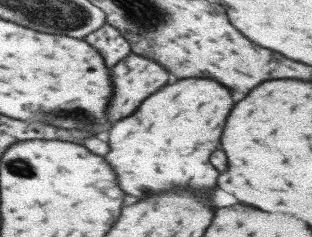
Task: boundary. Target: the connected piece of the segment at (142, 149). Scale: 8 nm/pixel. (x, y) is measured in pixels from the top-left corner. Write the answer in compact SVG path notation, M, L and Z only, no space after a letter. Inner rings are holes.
M179 79L175 83L163 85L159 91L148 95L141 103L141 107L137 107L137 111L113 123L109 128L109 135L106 135L109 153L103 157L115 171L117 185L123 189L123 193L133 195L137 199L147 197L149 191L159 193L171 187L193 191L213 189L217 171L209 165L209 155L219 147L221 129L231 107L233 107L231 91L211 79Z

